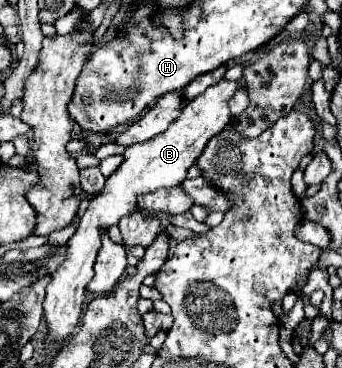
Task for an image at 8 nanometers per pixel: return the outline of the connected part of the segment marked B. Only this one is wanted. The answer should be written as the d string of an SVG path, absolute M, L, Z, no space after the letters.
M242 78L236 82L222 80L220 84L214 84L212 88L208 88L208 92L204 92L204 96L192 100L192 104L188 104L188 108L180 112L180 116L168 126L166 132L124 150L122 164L106 180L104 190L90 200L90 206L86 208L86 214L82 216L78 230L70 238L68 260L60 266L60 272L56 272L56 276L52 276L52 280L46 286L44 318L48 322L50 338L56 340L66 338L68 334L72 334L74 326L78 324L80 308L86 294L86 284L88 280L92 280L92 266L102 246L102 234L108 232L108 228L116 226L122 216L128 216L136 210L138 194L154 192L158 188L174 188L182 184L188 168L202 154L208 140L216 136L230 122L228 100L238 86L244 86Z

